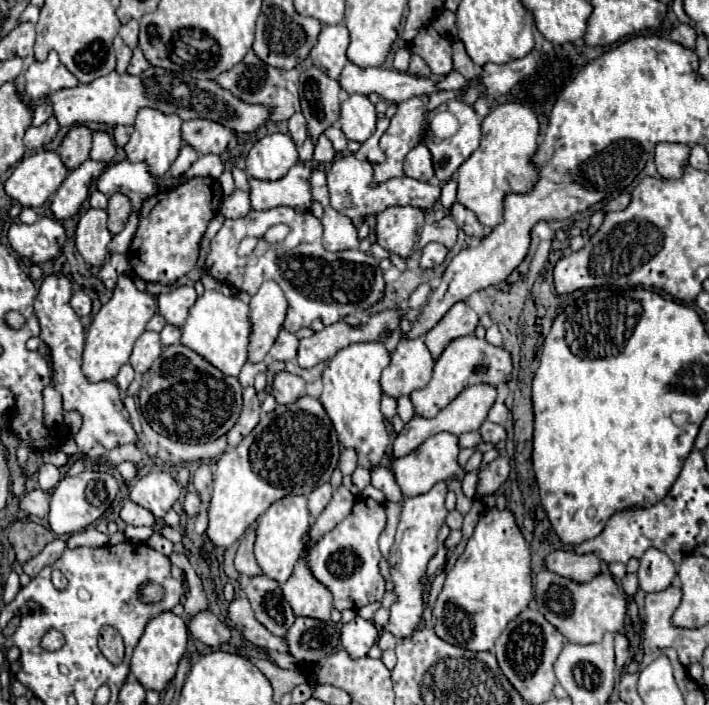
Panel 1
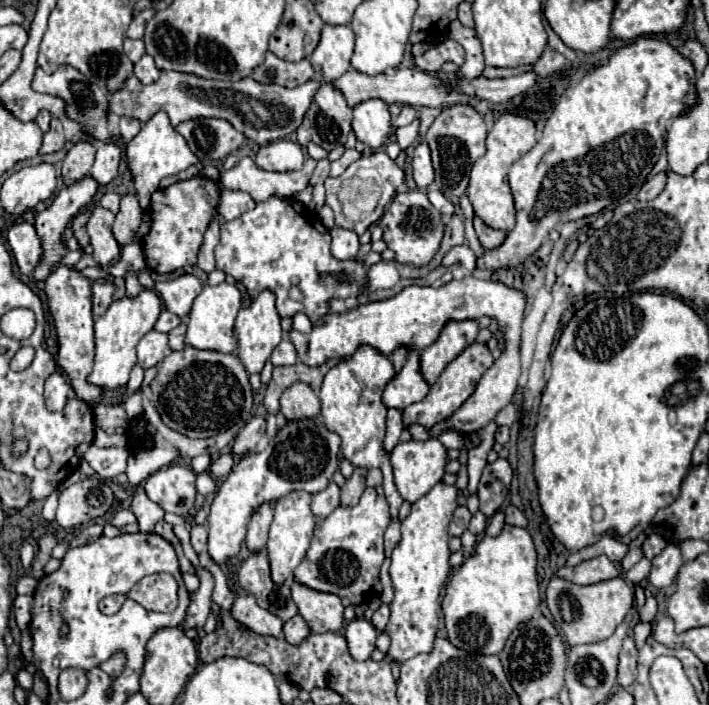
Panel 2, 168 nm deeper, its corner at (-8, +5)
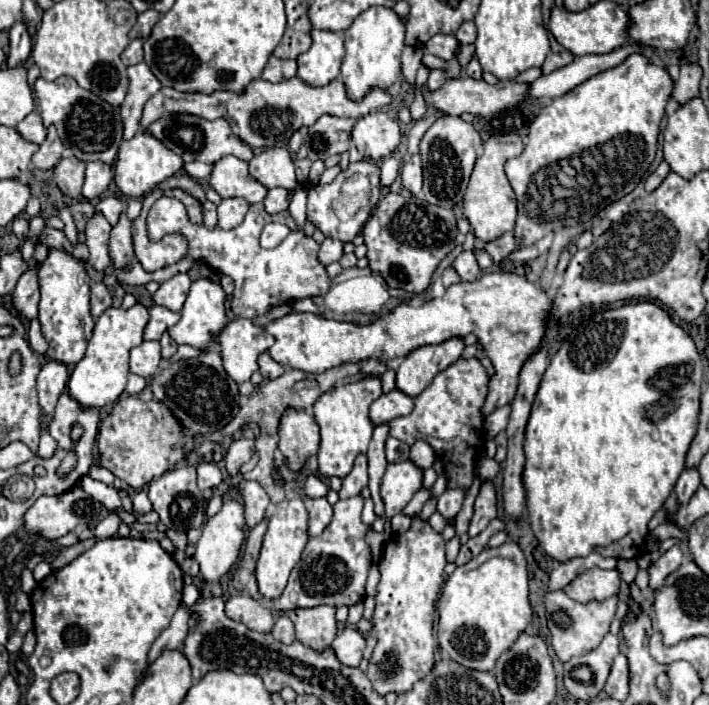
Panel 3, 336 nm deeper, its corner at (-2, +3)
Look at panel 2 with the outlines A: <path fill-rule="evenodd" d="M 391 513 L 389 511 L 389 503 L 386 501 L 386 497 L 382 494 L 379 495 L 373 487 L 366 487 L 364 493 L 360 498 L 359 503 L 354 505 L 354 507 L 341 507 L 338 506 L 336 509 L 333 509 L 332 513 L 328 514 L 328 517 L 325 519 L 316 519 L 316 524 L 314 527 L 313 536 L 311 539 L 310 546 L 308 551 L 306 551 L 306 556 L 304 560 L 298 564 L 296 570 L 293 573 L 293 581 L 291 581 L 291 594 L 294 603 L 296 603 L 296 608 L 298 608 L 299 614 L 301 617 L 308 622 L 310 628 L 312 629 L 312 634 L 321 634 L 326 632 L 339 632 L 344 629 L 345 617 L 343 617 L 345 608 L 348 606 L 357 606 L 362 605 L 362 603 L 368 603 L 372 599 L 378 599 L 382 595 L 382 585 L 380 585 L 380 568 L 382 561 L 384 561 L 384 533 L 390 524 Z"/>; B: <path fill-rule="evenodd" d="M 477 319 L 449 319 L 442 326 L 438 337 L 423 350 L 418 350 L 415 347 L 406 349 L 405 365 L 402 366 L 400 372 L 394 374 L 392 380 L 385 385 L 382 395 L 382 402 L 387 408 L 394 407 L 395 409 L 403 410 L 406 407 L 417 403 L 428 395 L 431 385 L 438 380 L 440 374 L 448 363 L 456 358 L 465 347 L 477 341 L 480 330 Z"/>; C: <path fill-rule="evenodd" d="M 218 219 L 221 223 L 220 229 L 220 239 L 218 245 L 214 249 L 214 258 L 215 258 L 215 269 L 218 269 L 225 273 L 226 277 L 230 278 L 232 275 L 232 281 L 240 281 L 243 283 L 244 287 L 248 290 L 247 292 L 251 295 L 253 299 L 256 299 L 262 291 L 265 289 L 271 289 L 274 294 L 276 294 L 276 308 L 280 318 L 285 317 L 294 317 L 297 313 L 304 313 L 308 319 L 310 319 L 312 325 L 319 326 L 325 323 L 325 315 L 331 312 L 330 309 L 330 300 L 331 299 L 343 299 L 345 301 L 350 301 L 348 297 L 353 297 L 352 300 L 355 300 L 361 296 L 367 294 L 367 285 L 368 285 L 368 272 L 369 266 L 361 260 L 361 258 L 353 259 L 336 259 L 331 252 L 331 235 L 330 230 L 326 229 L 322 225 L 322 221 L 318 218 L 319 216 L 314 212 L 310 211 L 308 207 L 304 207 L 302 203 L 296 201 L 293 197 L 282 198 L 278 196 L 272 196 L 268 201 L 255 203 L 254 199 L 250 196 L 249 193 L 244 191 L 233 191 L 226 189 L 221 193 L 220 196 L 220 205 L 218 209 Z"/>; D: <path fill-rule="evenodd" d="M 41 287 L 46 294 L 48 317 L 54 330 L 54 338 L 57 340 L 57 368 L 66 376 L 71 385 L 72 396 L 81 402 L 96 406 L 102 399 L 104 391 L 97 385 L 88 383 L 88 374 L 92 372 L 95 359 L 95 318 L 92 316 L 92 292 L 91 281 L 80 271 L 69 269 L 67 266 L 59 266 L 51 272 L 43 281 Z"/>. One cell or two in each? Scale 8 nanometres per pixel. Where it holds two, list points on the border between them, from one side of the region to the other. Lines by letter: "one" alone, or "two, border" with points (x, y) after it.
A: two, border (293, 581), (301, 582), (311, 588), (324, 592), (332, 592), (339, 598), (344, 608)
B: two, border (423, 350), (420, 356), (420, 368), (430, 386)
C: two, border (257, 204), (237, 217), (221, 224)
D: one

